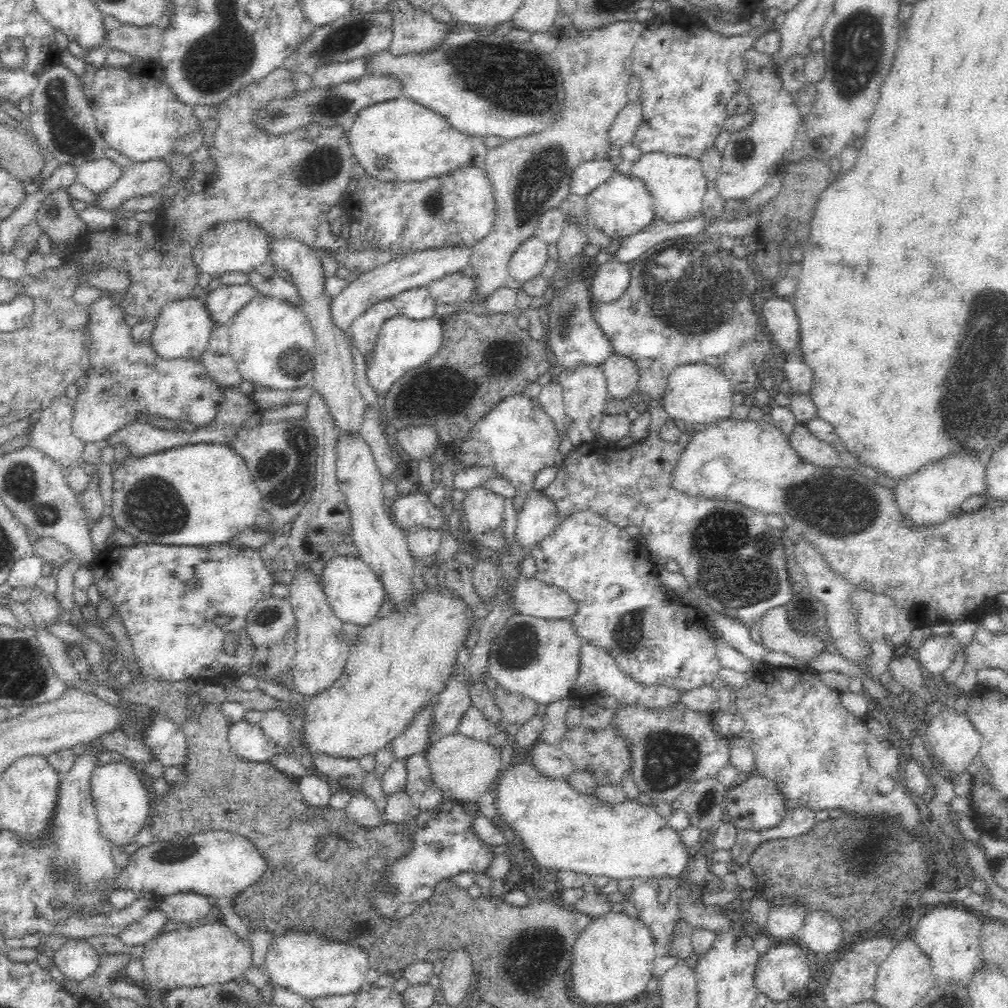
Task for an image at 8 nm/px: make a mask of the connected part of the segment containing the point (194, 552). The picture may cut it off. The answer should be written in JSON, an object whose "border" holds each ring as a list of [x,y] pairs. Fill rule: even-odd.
{"border":[[[140,542],[133,547],[112,546],[97,552],[91,565],[95,568],[94,583],[100,596],[108,598],[114,604],[114,610],[121,615],[133,643],[134,662],[147,678],[167,683],[190,677],[216,682],[223,674],[223,667],[232,667],[240,675],[250,673],[258,650],[244,631],[244,620],[258,601],[272,596],[271,590],[275,584],[268,565],[262,562],[254,549],[236,549],[234,545],[228,547],[226,543],[208,548],[188,548]],[[216,614],[228,616],[226,622],[216,622],[220,628],[212,622]],[[228,632],[238,636],[236,652],[232,656],[224,650],[224,638]]]}

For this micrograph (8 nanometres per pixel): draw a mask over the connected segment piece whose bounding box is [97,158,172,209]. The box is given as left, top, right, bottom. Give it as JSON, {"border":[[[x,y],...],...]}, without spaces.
{"border":[[[154,158],[152,160],[144,160],[144,162],[131,162],[123,170],[122,178],[108,188],[106,192],[98,194],[100,208],[110,209],[116,207],[123,201],[131,197],[149,196],[150,193],[161,191],[172,178],[172,166],[169,158]]]}

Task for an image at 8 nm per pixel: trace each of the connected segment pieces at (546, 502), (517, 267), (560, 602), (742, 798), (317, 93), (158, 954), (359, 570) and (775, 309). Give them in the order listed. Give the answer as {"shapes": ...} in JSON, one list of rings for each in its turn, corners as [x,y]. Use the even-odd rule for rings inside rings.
{"shapes":[[[[534,489],[525,500],[517,520],[517,536],[525,546],[542,540],[559,523],[556,502],[543,490]]],[[[535,235],[524,240],[508,263],[509,276],[522,283],[536,275],[540,275],[542,268],[549,260],[548,244]]],[[[520,577],[513,594],[516,608],[523,615],[546,620],[571,619],[580,605],[563,588],[538,582],[535,578]]],[[[760,775],[729,788],[726,796],[726,818],[742,830],[764,830],[778,826],[788,804],[776,785]]],[[[366,74],[356,80],[332,86],[322,87],[312,83],[302,92],[296,91],[295,87],[288,96],[272,96],[268,102],[264,102],[250,114],[250,125],[253,130],[276,137],[308,130],[312,125],[320,128],[338,128],[339,125],[351,128],[360,111],[379,102],[394,100],[398,96],[400,83],[396,83],[396,79],[392,77],[376,74]]],[[[222,922],[203,925],[181,925],[180,928],[160,933],[146,942],[140,960],[144,972],[143,988],[167,992],[180,987],[201,987],[241,979],[251,966],[252,948]]],[[[339,556],[335,557],[325,568],[324,586],[327,601],[335,615],[344,623],[352,622],[360,627],[366,626],[378,618],[384,598],[388,595],[384,583],[374,570],[360,558]]],[[[773,295],[765,302],[763,314],[770,338],[776,340],[784,352],[801,350],[800,318],[790,298]]]]}

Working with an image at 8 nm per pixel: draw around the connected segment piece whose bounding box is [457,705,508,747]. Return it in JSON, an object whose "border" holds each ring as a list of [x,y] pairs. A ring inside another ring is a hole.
{"border":[[[470,706],[464,710],[464,715],[457,727],[457,733],[468,736],[473,740],[480,740],[500,747],[507,738],[504,728],[489,722],[477,706]]]}

